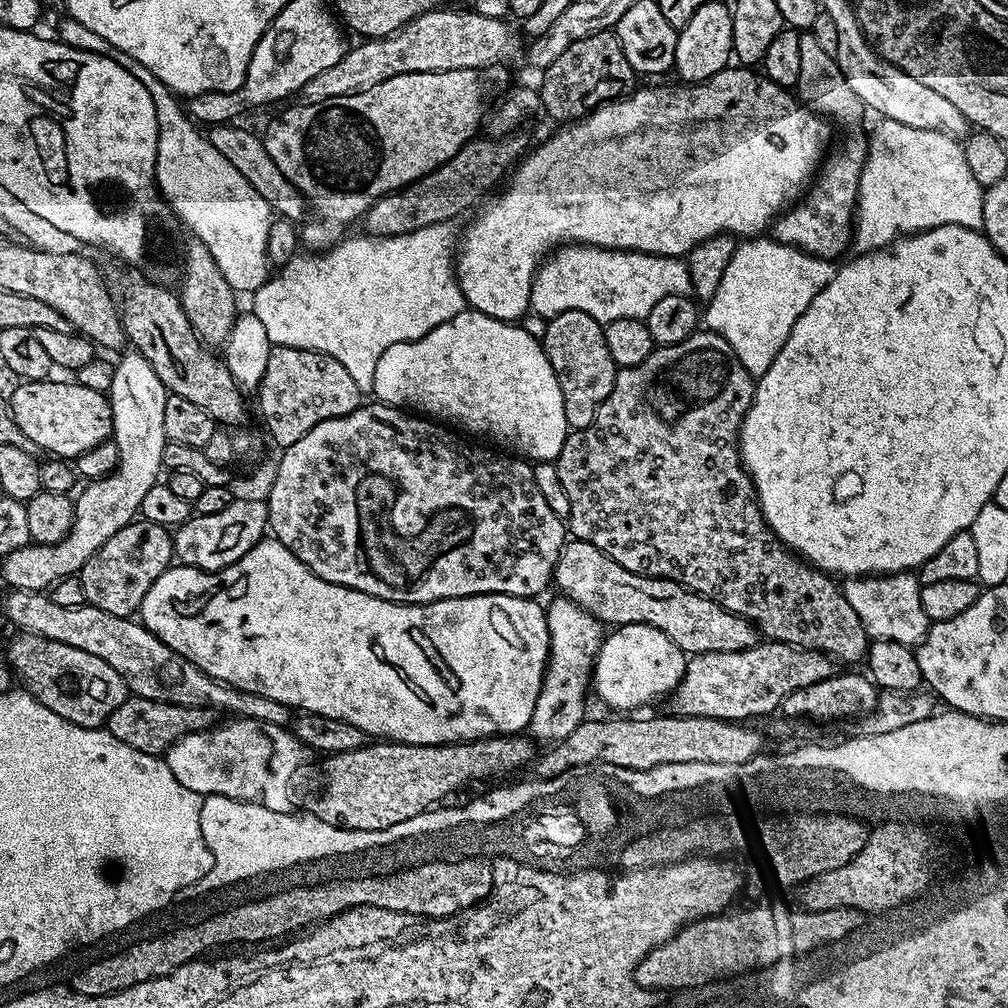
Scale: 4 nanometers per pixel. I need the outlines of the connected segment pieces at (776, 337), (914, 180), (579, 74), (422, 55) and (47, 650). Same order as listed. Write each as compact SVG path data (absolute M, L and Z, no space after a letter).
M771 238L745 239L737 243L718 291L703 309L703 323L707 331L726 338L734 354L738 354L738 362L746 366L753 378L759 378L770 370L770 362L774 362L778 350L790 338L794 322L802 318L806 306L831 282L836 269L833 261L811 256Z
M881 119L880 125L876 128L876 133L870 136L868 146L868 159L864 162L864 170L860 179L860 198L856 201L858 219L854 224L854 248L857 253L877 252L879 248L886 248L890 244L896 243L901 236L911 236L914 232L925 232L938 226L954 226L960 224L964 228L983 229L982 222L982 202L984 201L985 188L974 178L973 171L970 170L969 163L966 162L963 143L957 137L947 136L934 130L914 130L914 126L902 126L902 122Z
M609 30L581 38L574 46L566 46L548 68L543 69L544 81L538 84L540 103L552 120L575 122L611 100L632 95L638 87L638 73L626 62L622 54L622 42L618 42L615 31Z
M441 6L431 12L423 12L414 18L405 28L399 28L390 36L378 36L365 39L357 48L349 47L340 62L330 69L311 77L302 89L305 101L338 98L346 94L354 94L362 90L370 90L370 86L378 86L378 82L386 82L386 78L394 78L398 74L414 74L415 72L445 72L446 70L462 70L463 68L485 69L499 65L500 60L512 48L512 32L503 24L496 14L477 12L455 12L452 8Z
M21 631L8 644L6 663L18 677L23 687L46 710L54 710L58 718L74 722L83 728L104 728L110 714L122 706L129 698L129 691L122 674L97 655L78 650L63 642L36 636L32 632Z

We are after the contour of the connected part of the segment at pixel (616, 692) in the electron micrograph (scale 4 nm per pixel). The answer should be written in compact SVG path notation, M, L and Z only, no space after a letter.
M622 624L615 630L609 631L604 638L604 645L600 648L600 655L596 657L594 669L594 692L600 695L600 700L604 704L609 704L612 708L621 708L621 713L628 714L631 708L640 708L643 704L648 704L651 700L667 697L675 692L680 685L680 680L684 677L684 665L686 663L686 653L673 642L669 636L662 634L649 624Z

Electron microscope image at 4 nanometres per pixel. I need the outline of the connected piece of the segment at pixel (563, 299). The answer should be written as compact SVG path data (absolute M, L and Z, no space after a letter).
M566 244L539 265L534 277L534 312L551 318L566 310L582 310L582 314L590 314L603 325L618 318L644 320L661 298L670 298L670 294L686 296L691 291L690 270L681 257Z

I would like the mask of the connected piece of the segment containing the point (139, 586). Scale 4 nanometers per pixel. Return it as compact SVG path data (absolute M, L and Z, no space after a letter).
M137 518L111 536L90 559L80 567L84 599L89 605L109 614L131 617L146 598L146 590L170 567L174 560L174 536L154 522Z

